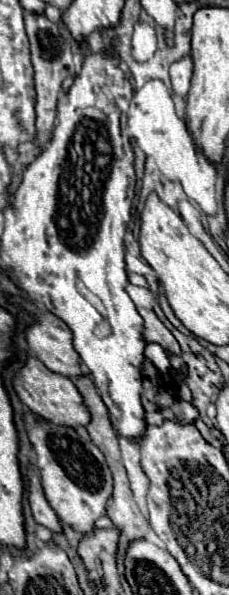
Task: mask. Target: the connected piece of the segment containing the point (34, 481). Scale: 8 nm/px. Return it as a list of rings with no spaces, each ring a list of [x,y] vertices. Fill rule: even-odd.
[[[33,464],[27,466],[27,476],[29,476],[29,506],[31,506],[31,512],[33,512],[33,518],[39,524],[47,526],[51,532],[61,532],[59,518],[57,518],[57,514],[53,512],[53,508],[49,506],[49,502],[43,494],[41,478],[39,478],[39,472]]]

